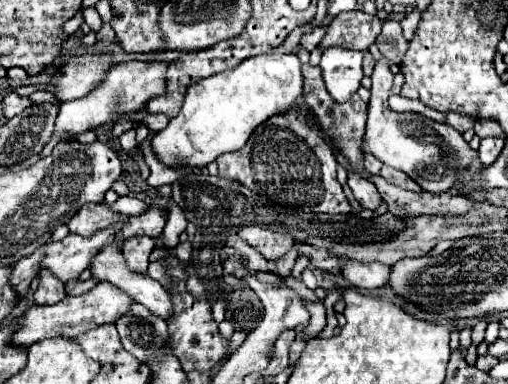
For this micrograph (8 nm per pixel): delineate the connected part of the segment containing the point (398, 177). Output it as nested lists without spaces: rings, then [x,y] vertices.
[[[385,165],[385,167],[381,167],[379,175],[385,181],[389,181],[389,183],[393,183],[397,187],[403,187],[403,189],[409,189],[409,191],[421,191],[421,187],[411,177],[407,177],[403,171],[399,171],[399,169],[393,169],[393,167],[387,167]]]

